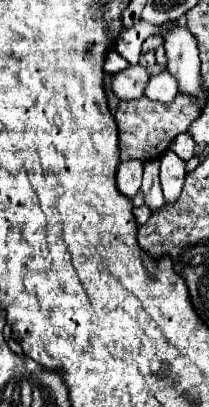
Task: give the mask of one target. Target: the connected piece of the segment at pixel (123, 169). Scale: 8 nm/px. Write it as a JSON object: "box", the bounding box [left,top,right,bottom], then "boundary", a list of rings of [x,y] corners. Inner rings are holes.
{"box":[117,159,143,199],"boundary":[[[129,159],[129,161],[123,161],[119,165],[119,171],[117,171],[117,189],[133,199],[133,195],[139,191],[141,187],[141,177],[143,177],[143,163],[139,159]]]}

